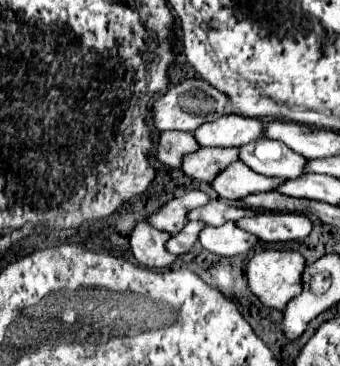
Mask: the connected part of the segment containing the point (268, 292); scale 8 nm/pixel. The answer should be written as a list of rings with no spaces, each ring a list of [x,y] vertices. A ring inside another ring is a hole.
[[[264,250],[248,262],[250,290],[260,302],[290,302],[302,290],[306,260],[294,250]]]

